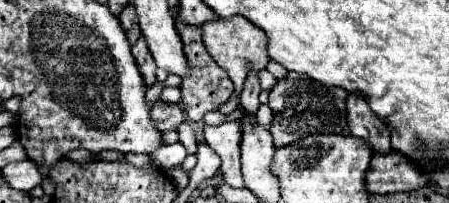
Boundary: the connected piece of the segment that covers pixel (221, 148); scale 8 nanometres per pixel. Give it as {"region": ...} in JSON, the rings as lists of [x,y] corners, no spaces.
{"region":[[[230,120],[220,126],[204,126],[206,144],[222,158],[224,182],[228,186],[244,186],[240,174],[240,140],[242,140],[242,122]]]}

